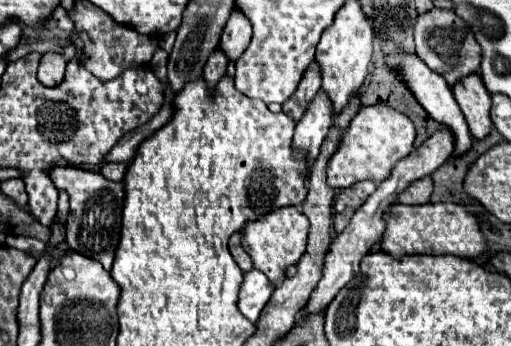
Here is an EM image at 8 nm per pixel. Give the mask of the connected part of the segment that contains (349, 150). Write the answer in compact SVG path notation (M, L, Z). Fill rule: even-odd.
M363 106L357 116L351 120L337 152L327 166L327 184L331 188L349 188L361 180L373 180L375 184L383 182L397 160L405 158L413 150L415 128L407 116L385 106Z

